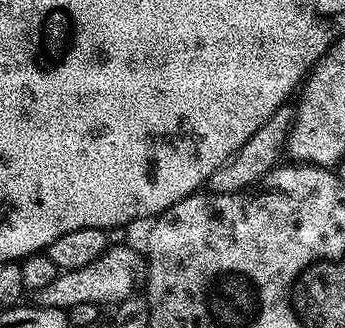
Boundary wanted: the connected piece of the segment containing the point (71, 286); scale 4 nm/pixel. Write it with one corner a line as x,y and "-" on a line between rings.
107,246
96,261
89,265
84,265
81,269
71,271
59,271
56,281
51,281
44,285
36,293
36,303
40,307
55,307
64,312
69,312
70,308
85,303
96,303
99,305
116,305
120,301
127,299
129,295
135,294
139,279
140,283
140,255
130,247

